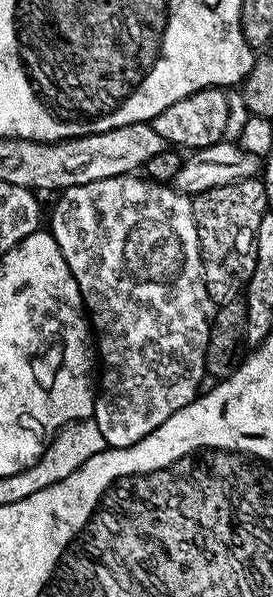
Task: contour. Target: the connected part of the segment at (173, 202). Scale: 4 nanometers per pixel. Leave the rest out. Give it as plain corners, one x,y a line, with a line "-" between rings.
137,173
107,177
103,181
91,181
87,185
68,187
65,191
60,192
58,199
61,200
53,207
51,233
79,285
79,293
81,300
85,302
87,318
92,330
96,332
95,351
99,356
99,390
93,401
91,419
92,422
99,425
99,433
103,433
109,447
130,447
135,445
135,441
139,441
150,435
155,429
159,429
159,425
163,425
163,421
167,421
167,417
171,417
171,413
192,403
202,390
201,382
207,379
205,354
207,353
207,337
213,324
215,304
207,293
207,285
205,284
205,274
201,264
201,246
193,216
193,201
190,196
182,195
172,186
155,183
152,179
146,179

